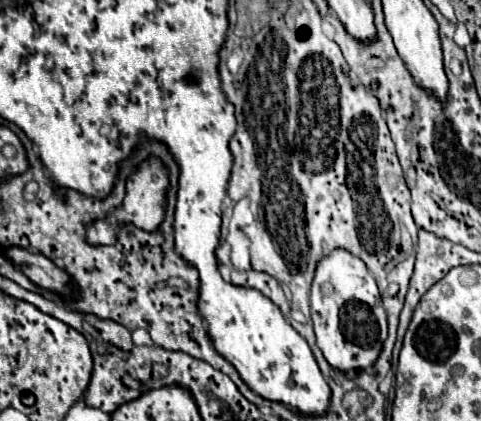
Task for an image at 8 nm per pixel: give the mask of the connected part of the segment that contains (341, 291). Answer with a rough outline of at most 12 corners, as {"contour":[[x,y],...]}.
{"contour":[[325,254],[311,320],[325,360],[371,366],[387,314],[365,262]]}

